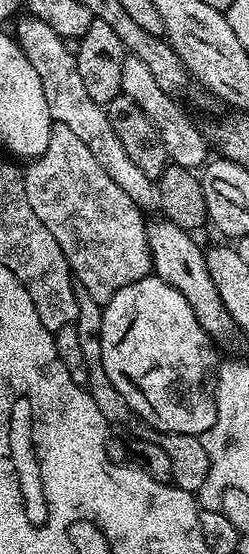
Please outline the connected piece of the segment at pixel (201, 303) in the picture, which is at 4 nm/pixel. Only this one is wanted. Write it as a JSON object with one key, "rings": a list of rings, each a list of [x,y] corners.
{"rings":[[[152,220],[147,227],[147,246],[151,248],[151,267],[154,276],[169,283],[169,287],[181,291],[181,295],[185,295],[189,307],[193,307],[193,315],[197,315],[197,323],[201,323],[201,327],[211,338],[219,339],[227,332],[232,332],[233,322],[229,311],[225,311],[217,287],[207,270],[204,246],[199,246],[191,238],[194,236],[188,230],[177,227],[169,220],[158,220]]]}

